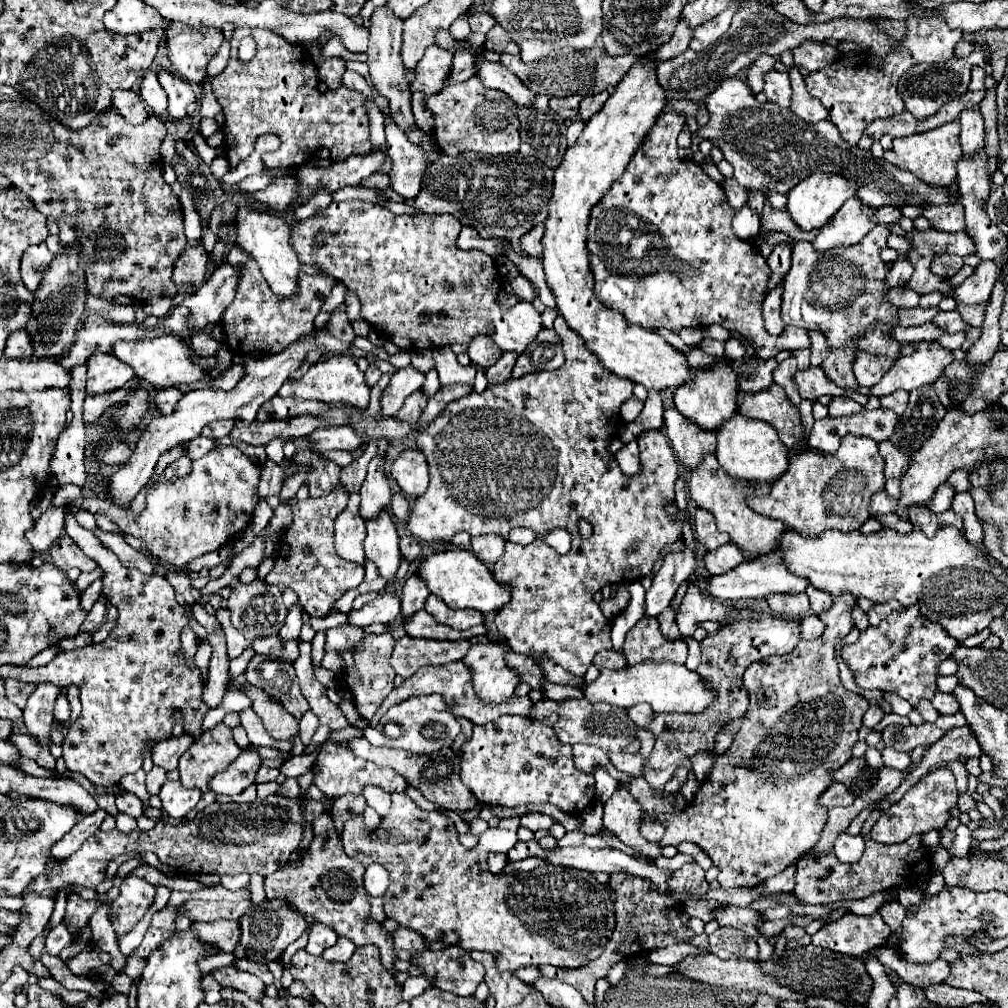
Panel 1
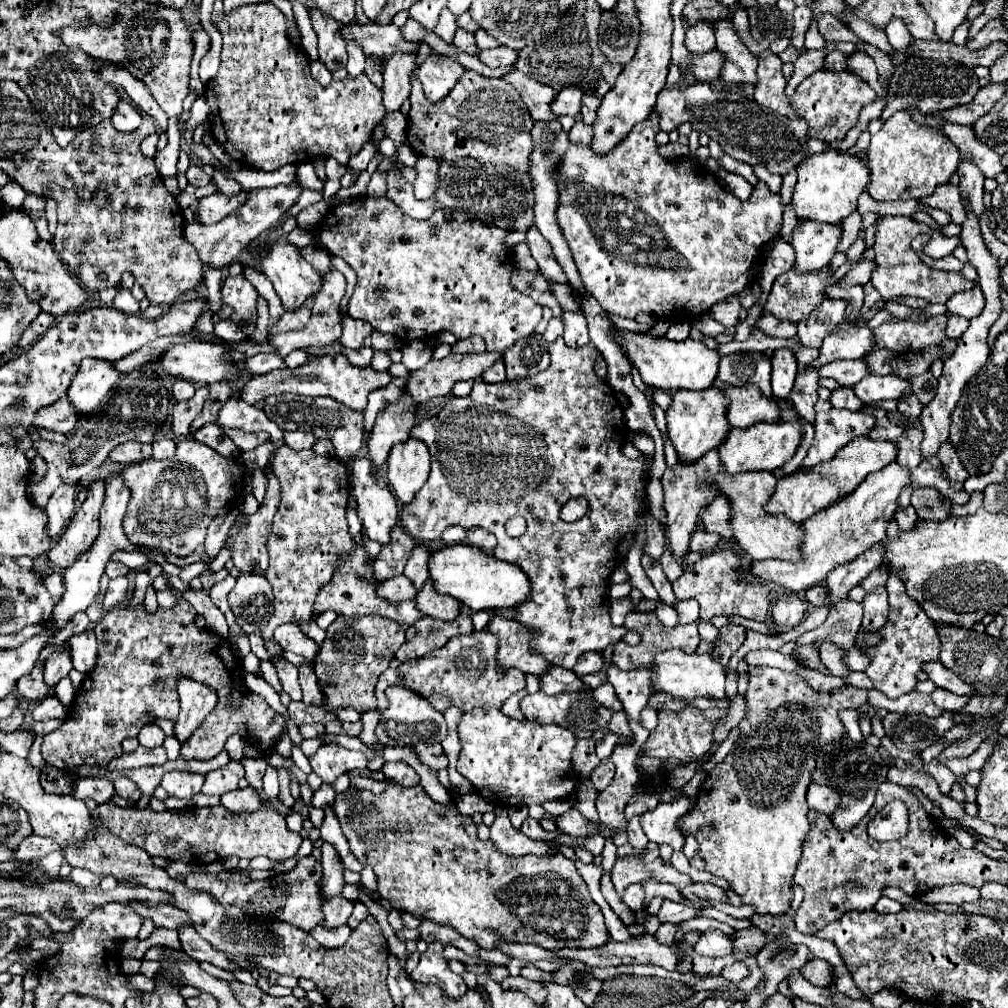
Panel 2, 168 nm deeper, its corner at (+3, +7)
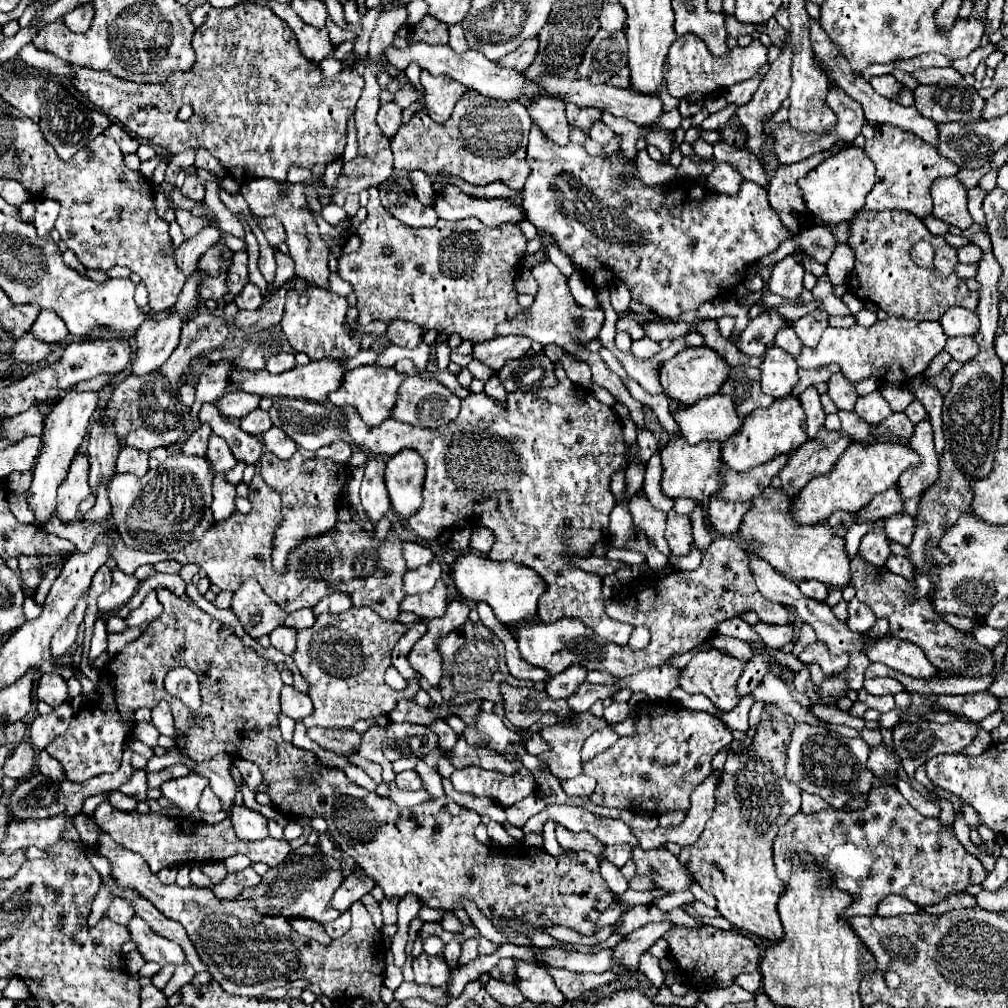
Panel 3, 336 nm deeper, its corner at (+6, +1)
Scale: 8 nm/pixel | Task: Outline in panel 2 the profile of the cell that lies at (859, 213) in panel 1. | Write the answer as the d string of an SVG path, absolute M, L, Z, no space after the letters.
M799 222L793 230L791 246L795 248L795 268L799 272L819 270L837 254L841 240L841 226L821 222Z

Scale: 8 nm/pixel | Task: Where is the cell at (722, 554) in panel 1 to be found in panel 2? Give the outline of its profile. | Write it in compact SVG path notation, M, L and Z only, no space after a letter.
M701 528L695 530L695 534L691 536L691 546L689 550L691 552L701 552L701 554L707 554L707 552L713 552L721 546L723 538L719 534L711 534L711 532L705 532Z

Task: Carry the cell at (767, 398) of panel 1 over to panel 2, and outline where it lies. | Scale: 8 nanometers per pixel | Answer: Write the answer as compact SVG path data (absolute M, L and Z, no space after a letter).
M747 384L741 388L723 390L731 404L727 406L727 420L731 426L747 428L757 422L779 422L779 404L773 396L763 396L759 386Z

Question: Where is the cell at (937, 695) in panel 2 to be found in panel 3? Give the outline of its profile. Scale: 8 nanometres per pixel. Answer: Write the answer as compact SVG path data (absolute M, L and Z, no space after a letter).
M974 692L960 696L940 696L940 704L944 704L944 708L956 708L956 712L972 722L982 722L986 716L998 710L1000 700L990 692Z

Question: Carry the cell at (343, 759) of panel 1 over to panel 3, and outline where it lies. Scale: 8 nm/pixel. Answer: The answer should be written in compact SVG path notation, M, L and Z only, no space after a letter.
M410 770L410 772L400 772L396 776L396 786L402 790L420 790L422 788L422 780L418 776L418 772Z

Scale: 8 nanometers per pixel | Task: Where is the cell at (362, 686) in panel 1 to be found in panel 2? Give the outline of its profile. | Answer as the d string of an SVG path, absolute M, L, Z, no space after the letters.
M379 616L345 618L337 620L327 628L327 640L323 642L313 670L319 686L327 698L327 710L333 708L355 708L357 712L369 712L377 708L375 684L377 678L389 668L393 654L405 642L405 628L393 620Z

